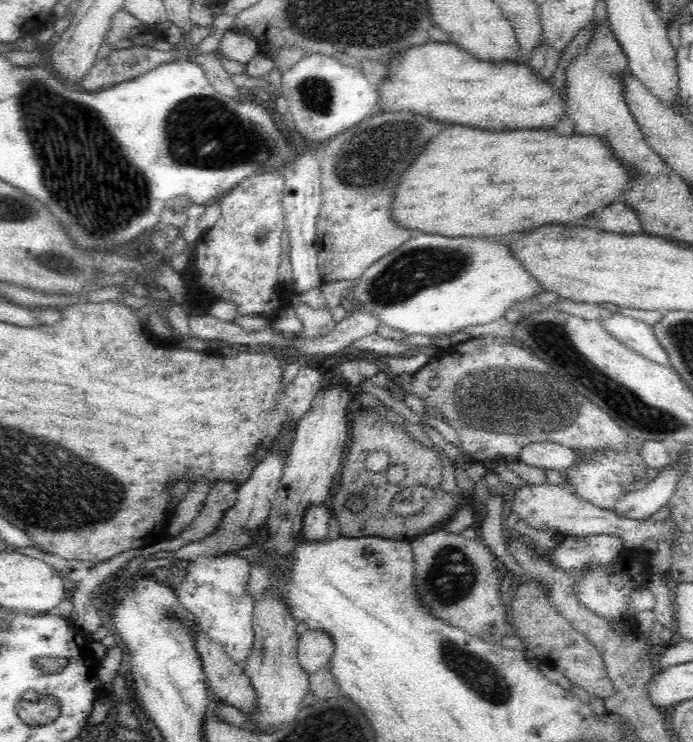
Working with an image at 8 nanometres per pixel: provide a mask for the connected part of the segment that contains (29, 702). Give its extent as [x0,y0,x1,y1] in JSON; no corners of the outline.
[16,694,60,726]

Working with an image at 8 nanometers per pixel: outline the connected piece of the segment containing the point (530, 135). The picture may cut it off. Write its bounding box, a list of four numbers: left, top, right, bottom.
[392,126,630,236]

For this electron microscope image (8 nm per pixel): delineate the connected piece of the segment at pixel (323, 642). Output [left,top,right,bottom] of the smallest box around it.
[297,630,333,674]

